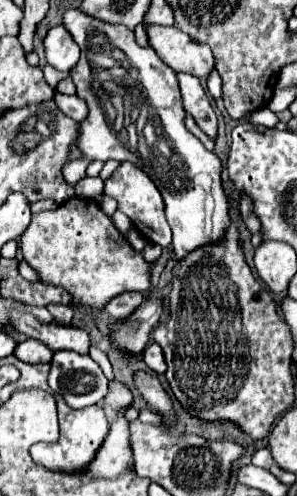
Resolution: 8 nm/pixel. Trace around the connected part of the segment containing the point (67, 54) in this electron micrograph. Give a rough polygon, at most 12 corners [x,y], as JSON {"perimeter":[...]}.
{"perimeter":[[62,25],[48,29],[46,61],[70,71],[78,45]]}

